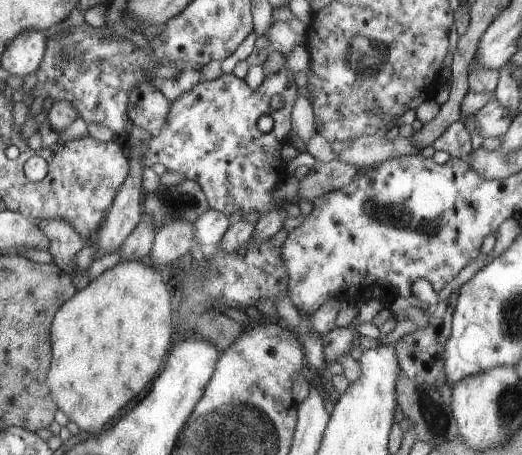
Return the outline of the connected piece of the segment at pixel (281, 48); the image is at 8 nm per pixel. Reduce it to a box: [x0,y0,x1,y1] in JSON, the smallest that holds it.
[266,16,308,58]

